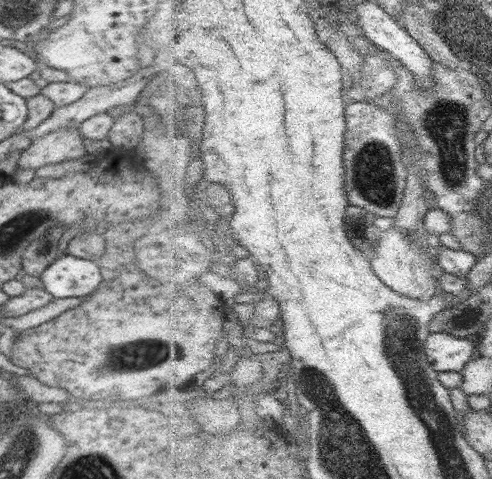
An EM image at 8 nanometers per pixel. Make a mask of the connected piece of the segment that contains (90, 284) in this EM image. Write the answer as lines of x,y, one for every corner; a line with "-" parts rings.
67,253
66,257
60,255
48,262
40,278
45,290
56,299
84,297
92,293
102,281
100,269
94,261
70,257

